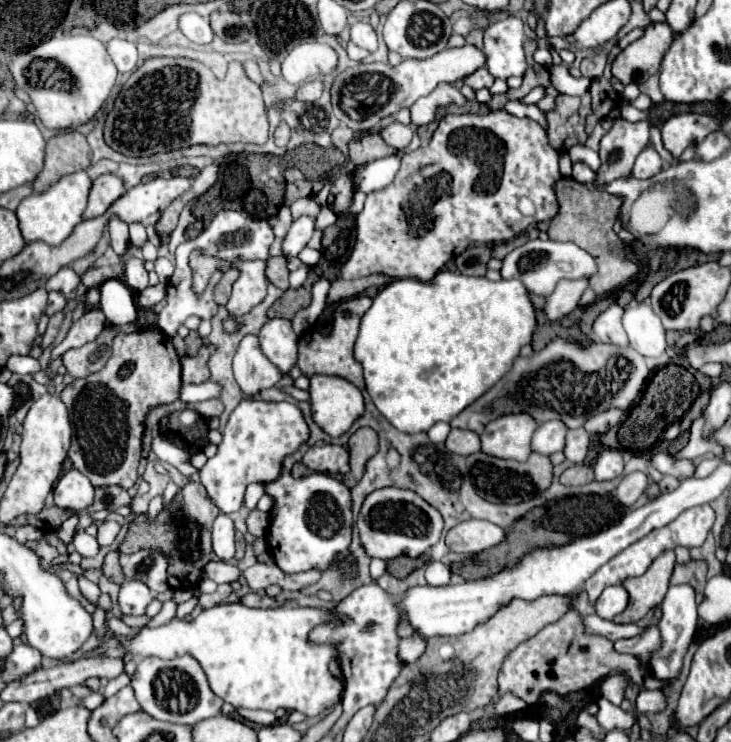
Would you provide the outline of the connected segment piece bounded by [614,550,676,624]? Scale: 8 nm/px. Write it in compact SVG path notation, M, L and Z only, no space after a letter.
M668 550L660 554L642 576L624 580L622 586L626 588L630 602L628 602L628 608L614 618L614 622L618 624L638 622L646 616L648 610L656 608L666 596L674 564L676 564L676 556L672 550Z

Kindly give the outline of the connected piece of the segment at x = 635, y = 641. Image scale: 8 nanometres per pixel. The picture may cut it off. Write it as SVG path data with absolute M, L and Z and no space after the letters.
M648 626L644 630L644 634L636 636L636 638L628 638L628 640L616 640L614 642L614 650L622 652L622 654L632 654L632 656L640 656L642 660L648 660L650 650L658 648L660 644L660 632L658 626Z

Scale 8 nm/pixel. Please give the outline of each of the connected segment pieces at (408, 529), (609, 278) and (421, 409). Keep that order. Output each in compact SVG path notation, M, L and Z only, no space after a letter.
M380 488L366 496L356 520L356 528L366 556L382 560L392 560L396 556L416 558L440 540L444 520L440 512L416 492L402 488Z
M560 178L554 186L554 190L556 190L556 196L560 202L560 212L550 222L548 238L558 240L558 242L574 242L582 250L590 252L590 256L594 256L594 260L598 264L598 272L590 278L590 288L598 296L604 296L604 294L616 290L618 286L626 284L638 272L638 266L634 262L626 260L624 244L612 232L612 224L618 218L620 200L602 188L588 188L580 182L576 182L574 178Z
M442 270L430 282L404 278L384 286L360 320L354 358L362 364L366 392L378 412L400 432L418 434L428 432L436 422L450 422L490 390L512 368L520 348L532 342L534 328L536 312L520 280L492 282Z

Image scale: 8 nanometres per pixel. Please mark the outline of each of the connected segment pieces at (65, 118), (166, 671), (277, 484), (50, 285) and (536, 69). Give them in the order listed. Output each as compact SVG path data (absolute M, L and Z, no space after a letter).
M54 34L48 42L16 54L8 68L16 86L22 86L30 96L42 124L52 130L74 128L88 122L110 96L118 74L104 44L90 34Z
M150 656L140 660L136 672L132 674L132 688L140 706L150 716L174 724L196 724L200 720L218 716L224 704L224 700L210 690L202 666L192 656L180 656L174 660Z
M282 468L276 480L264 484L264 490L272 498L266 544L270 556L284 573L293 574L314 568L326 571L338 554L348 550L354 520L350 490L344 482L324 472L294 478L286 468Z
M66 266L66 268L60 268L54 276L50 276L44 286L46 290L58 290L62 294L70 294L76 290L78 284L80 284L80 276L70 266Z
M530 58L522 86L516 88L516 90L508 90L508 92L504 94L504 98L506 98L506 100L518 100L518 98L526 96L532 88L536 88L536 86L544 86L544 88L546 88L548 84L550 84L550 72L548 72L548 68L536 64L534 58Z

